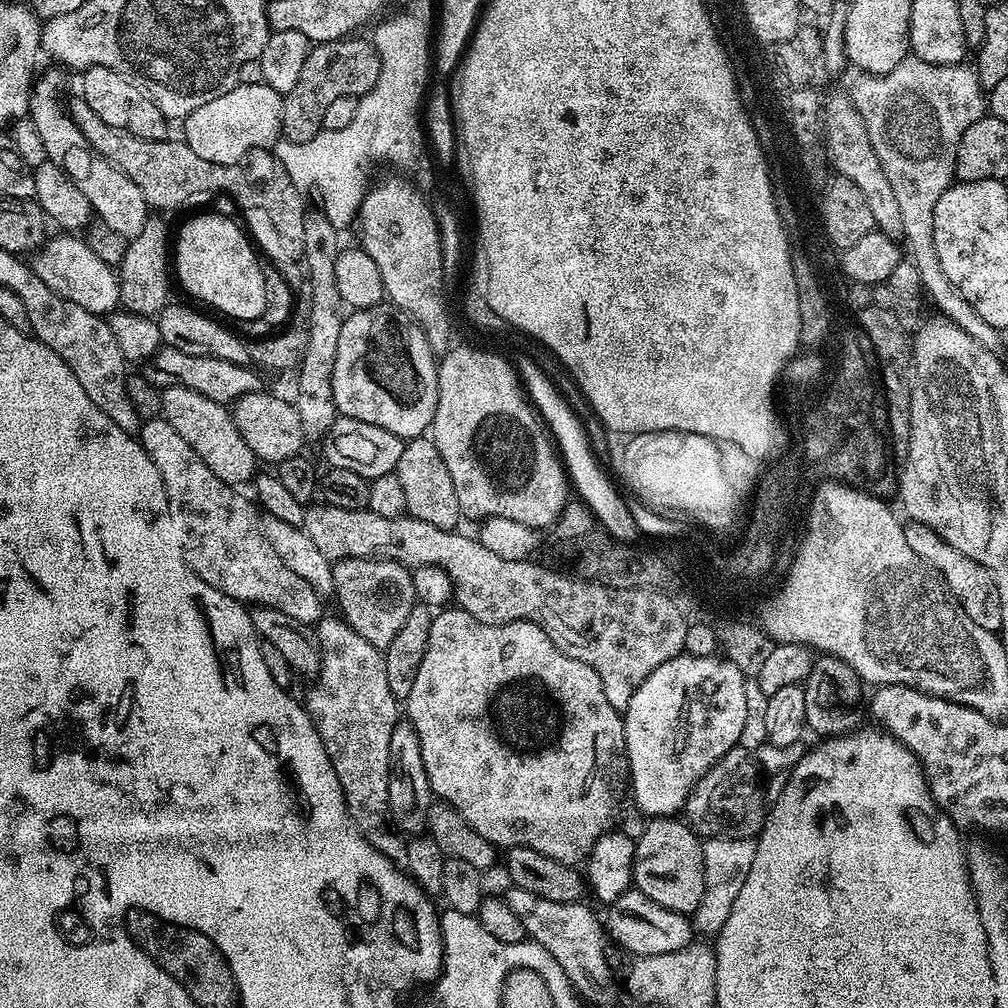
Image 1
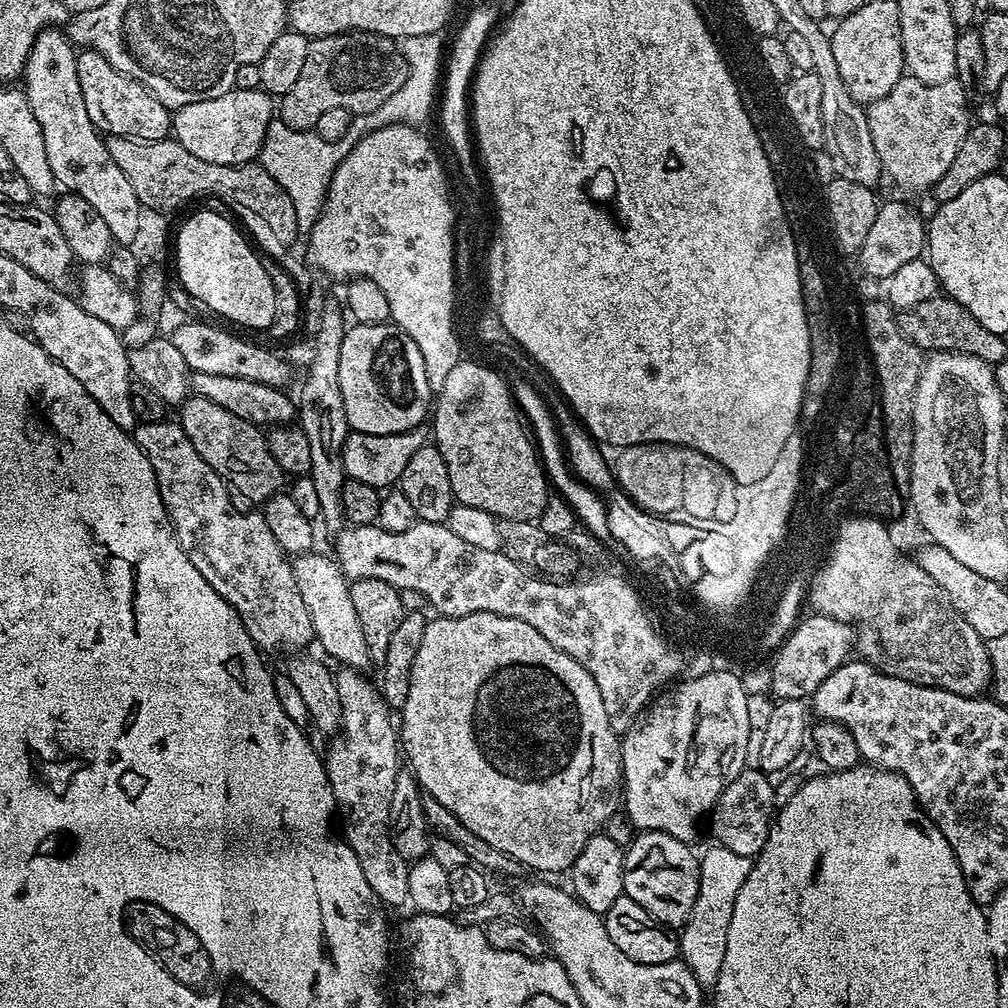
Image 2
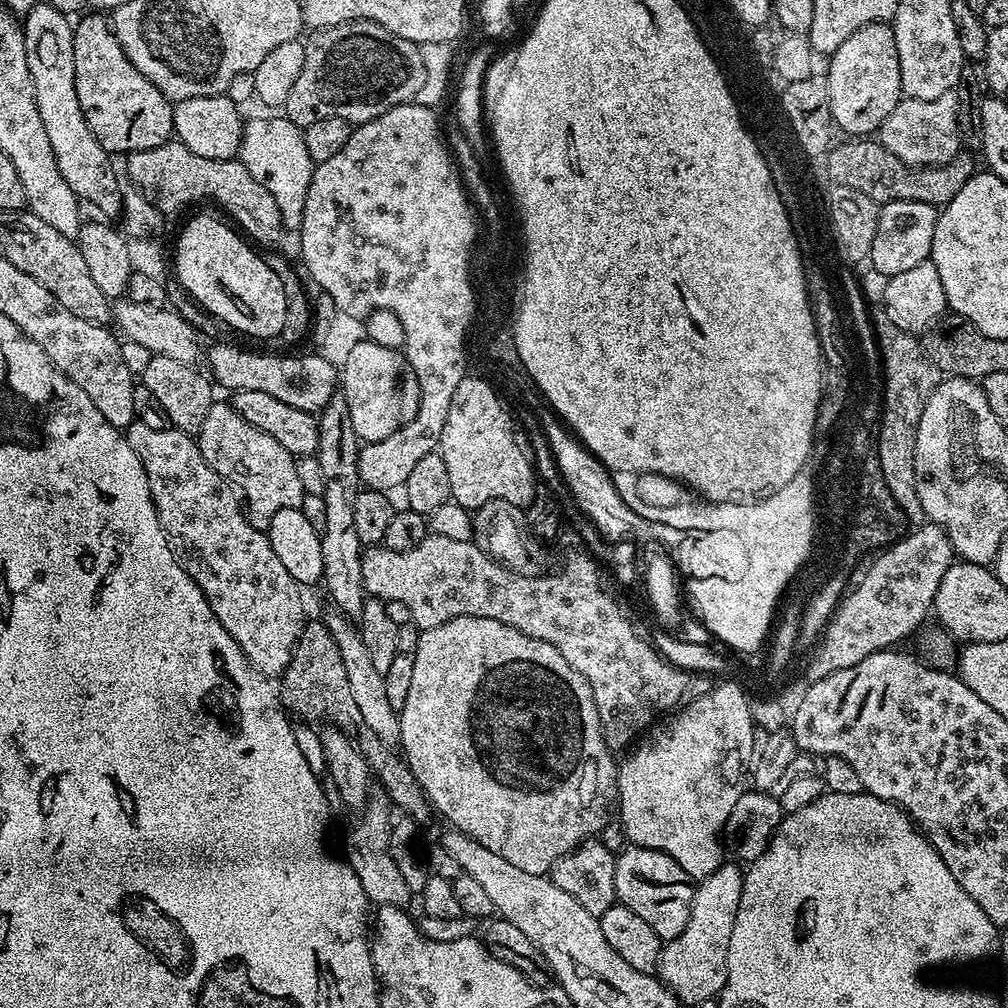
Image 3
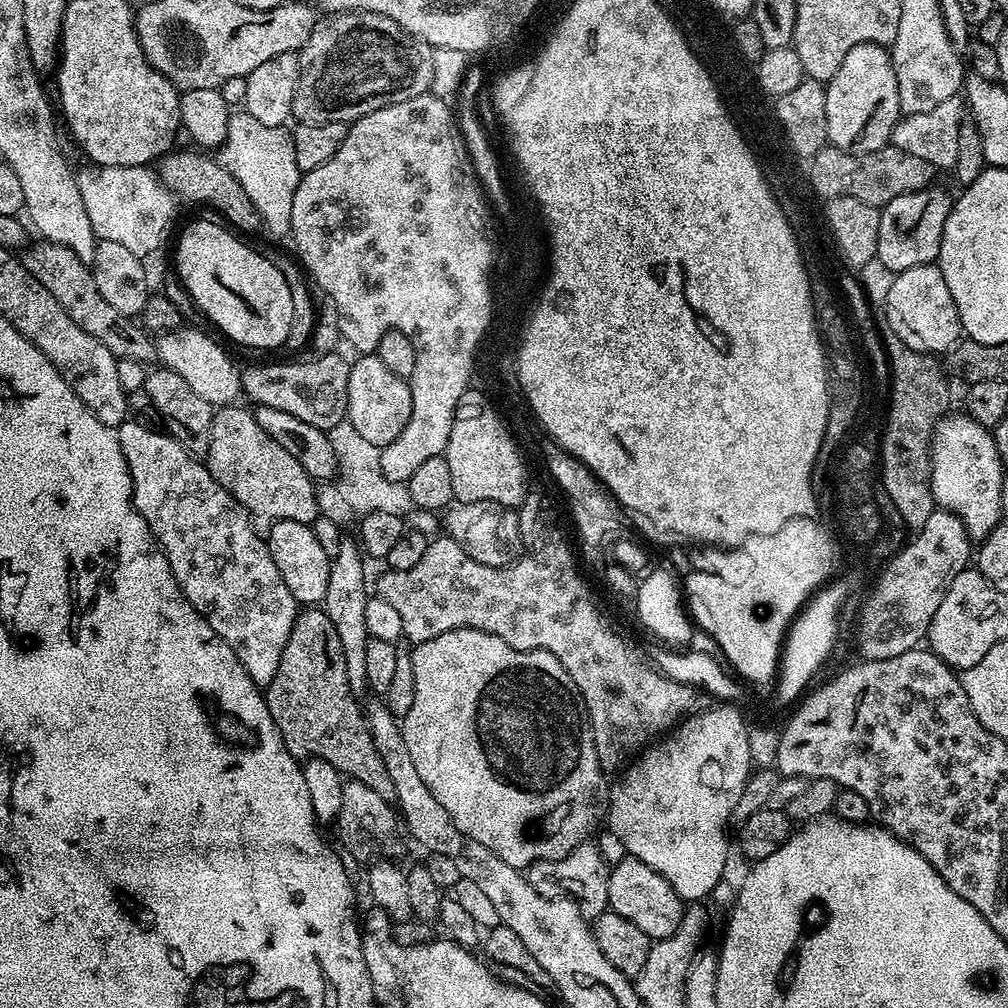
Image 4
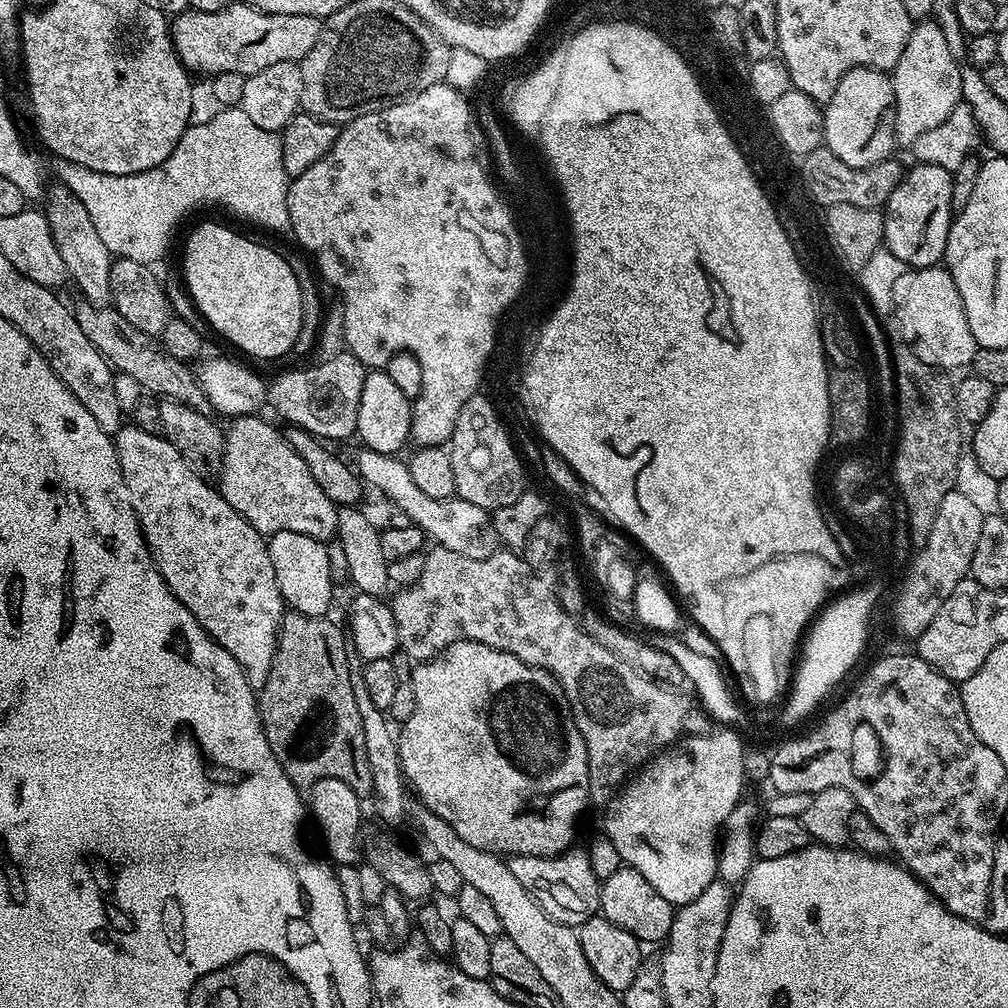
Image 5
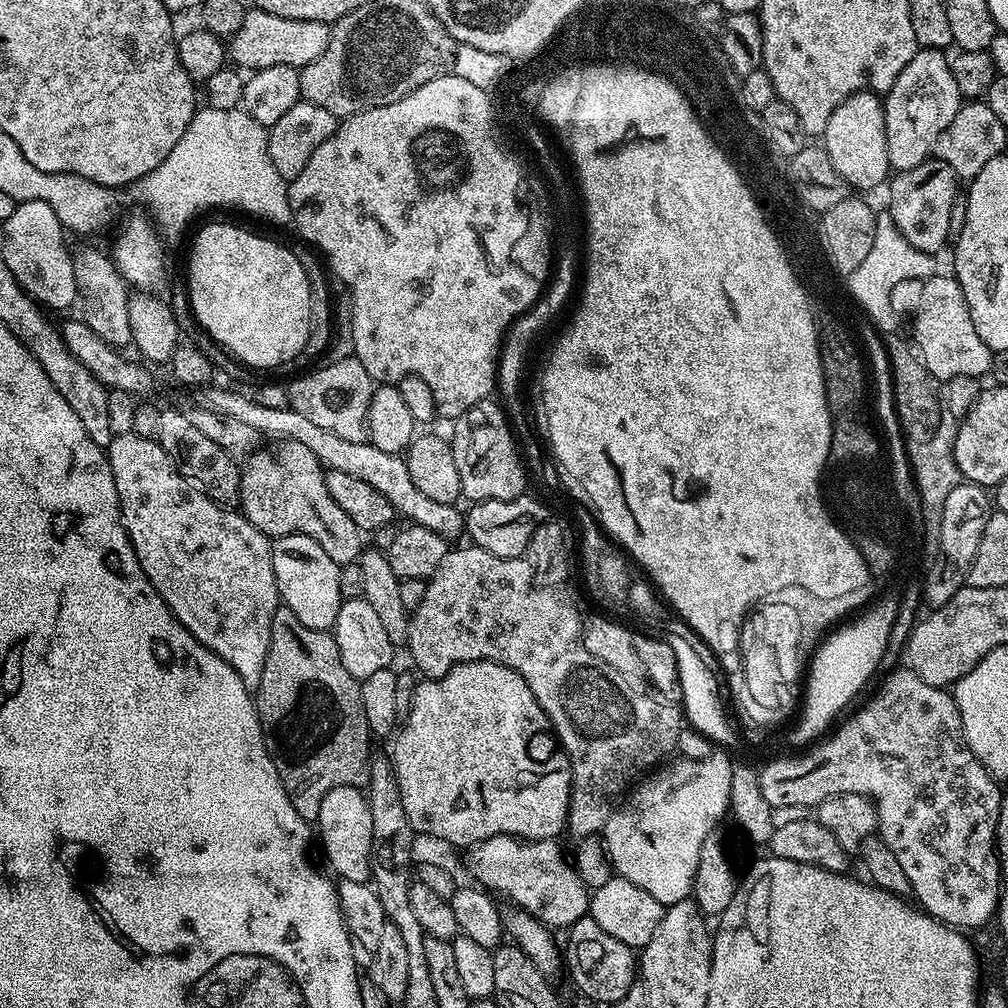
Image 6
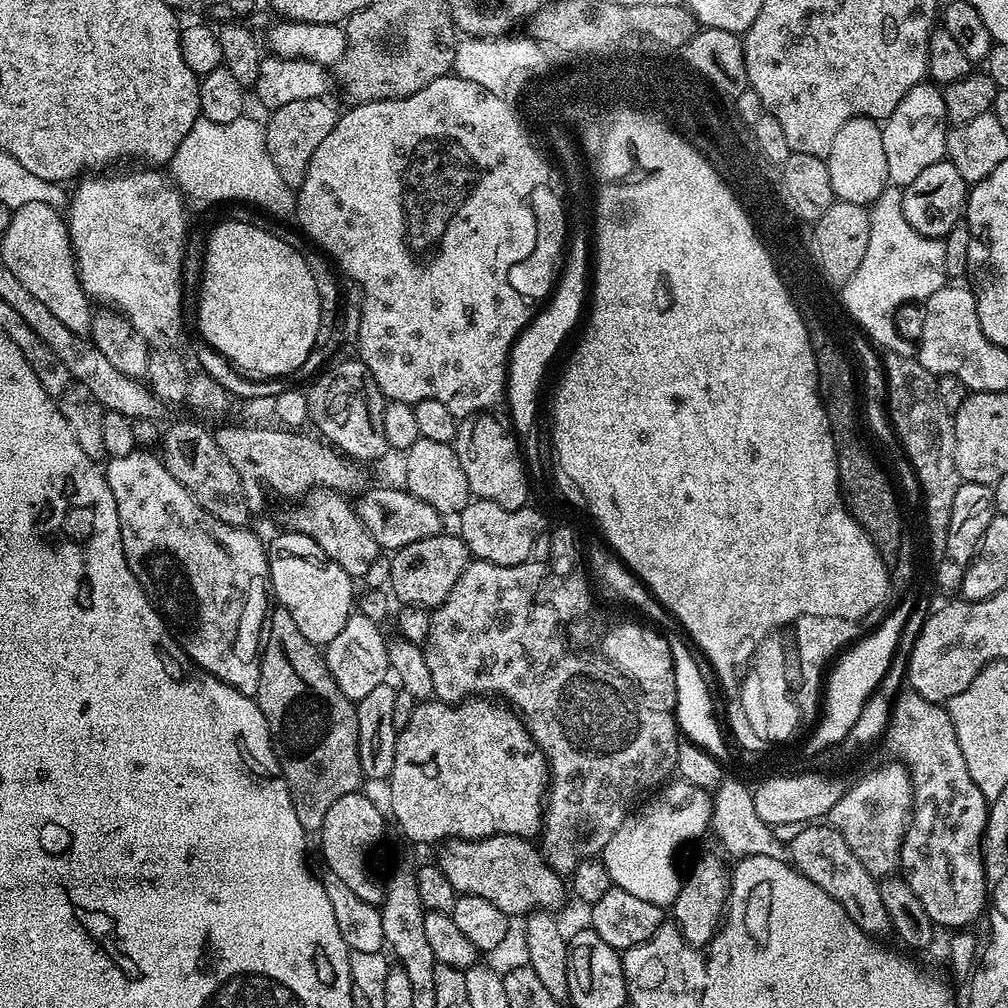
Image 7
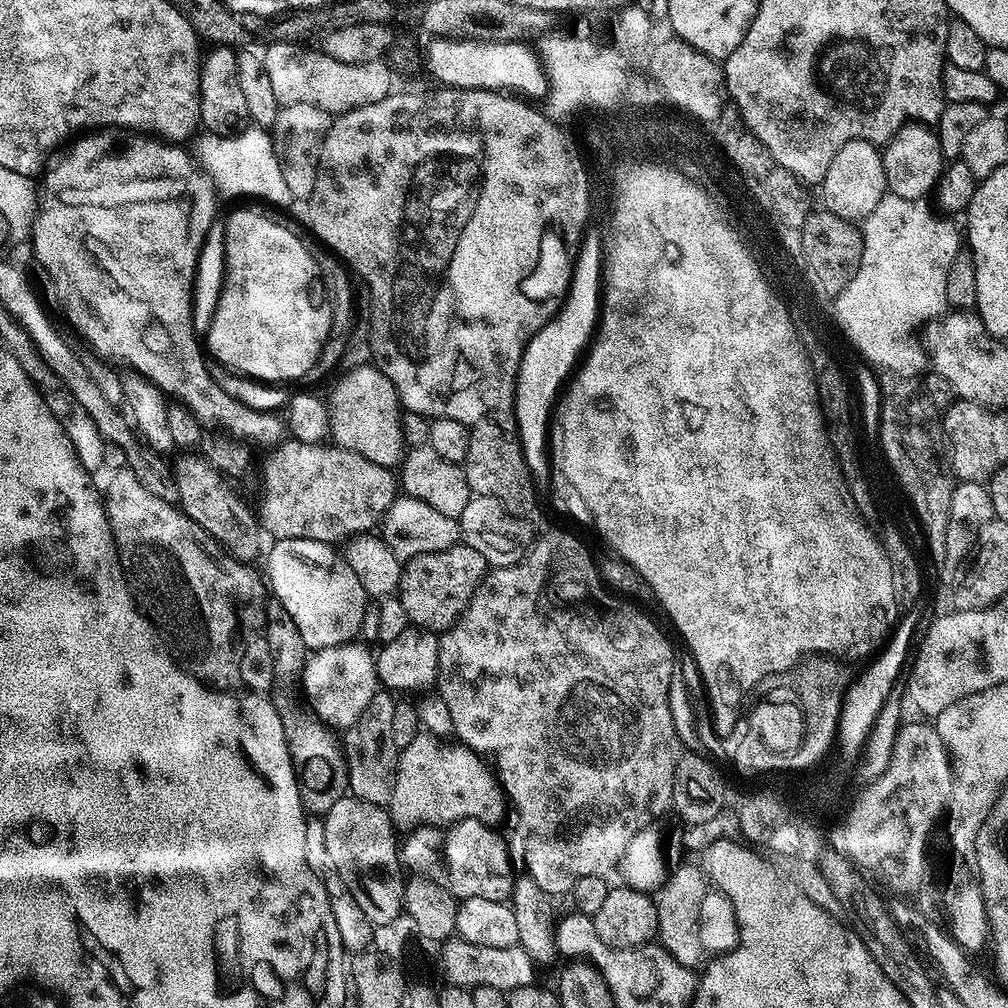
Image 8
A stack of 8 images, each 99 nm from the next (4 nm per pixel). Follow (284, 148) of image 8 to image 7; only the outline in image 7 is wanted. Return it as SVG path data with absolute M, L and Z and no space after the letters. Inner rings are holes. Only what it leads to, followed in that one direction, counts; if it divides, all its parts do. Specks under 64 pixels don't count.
M302 98L302 102L289 102L287 106L271 109L269 120L264 124L266 150L278 175L286 186L298 190L306 178L306 170L310 170L310 158L314 158L314 150L326 139L326 134L334 130L338 119L338 111L324 98Z

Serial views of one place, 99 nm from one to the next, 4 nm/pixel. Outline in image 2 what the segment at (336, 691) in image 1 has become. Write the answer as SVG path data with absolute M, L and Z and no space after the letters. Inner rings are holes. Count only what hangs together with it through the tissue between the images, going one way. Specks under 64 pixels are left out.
M351 666L339 670L341 672L337 671L335 677L344 711L340 723L342 735L329 743L333 744L323 761L339 815L344 815L342 839L354 850L358 866L362 866L362 874L366 874L366 882L370 882L370 890L377 900L385 906L404 906L408 904L410 890L409 861L394 850L388 833L390 797L394 794L394 778L398 771L398 728L393 713L381 696L381 689L375 683L372 685L363 671Z

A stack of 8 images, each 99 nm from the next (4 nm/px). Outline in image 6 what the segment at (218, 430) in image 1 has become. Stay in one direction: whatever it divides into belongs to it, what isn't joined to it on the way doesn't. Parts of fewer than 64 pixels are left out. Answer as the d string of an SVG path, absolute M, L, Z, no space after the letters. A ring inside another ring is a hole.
M280 440L277 445L272 449L261 447L247 457L248 465L243 465L240 474L239 511L269 538L302 534L314 538L336 564L357 563L366 544L365 537L359 526L350 522L350 514L330 498L324 481L324 465L302 442Z

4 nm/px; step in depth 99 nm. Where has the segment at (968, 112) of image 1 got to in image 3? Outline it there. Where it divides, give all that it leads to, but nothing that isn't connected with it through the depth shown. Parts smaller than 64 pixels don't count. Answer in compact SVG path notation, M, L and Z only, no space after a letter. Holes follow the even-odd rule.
M955 91L942 94L933 100L901 99L894 106L890 118L882 122L878 139L890 154L898 154L902 162L915 168L936 168L961 155L962 143L958 128L958 102Z

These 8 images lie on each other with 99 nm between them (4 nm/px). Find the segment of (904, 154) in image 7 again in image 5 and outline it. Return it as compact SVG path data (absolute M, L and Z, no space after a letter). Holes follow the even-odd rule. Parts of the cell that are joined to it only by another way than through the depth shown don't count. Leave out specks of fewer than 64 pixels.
M932 18L925 19L913 27L910 38L906 42L906 50L902 50L902 58L898 58L896 67L891 69L890 79L896 103L894 130L896 143L900 146L911 146L926 130L934 130L934 126L946 122L946 118L950 118L950 110L954 110L954 106L962 100L957 57L950 54L950 46L946 46L946 34L942 34L942 30Z

